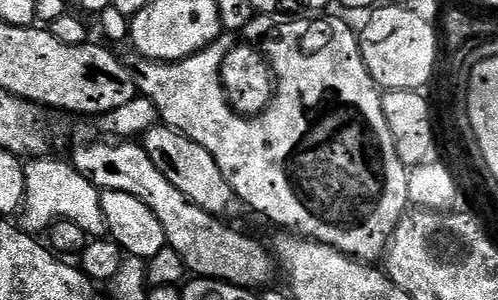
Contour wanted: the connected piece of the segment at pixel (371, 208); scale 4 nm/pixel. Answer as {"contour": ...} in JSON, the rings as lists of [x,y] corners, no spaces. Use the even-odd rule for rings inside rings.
{"contour":[[[258,16],[252,21],[250,34],[260,41],[258,49],[267,59],[274,75],[272,101],[265,107],[263,113],[255,117],[245,117],[232,109],[228,103],[228,94],[220,80],[223,60],[234,47],[233,35],[227,32],[221,33],[220,37],[214,39],[205,50],[199,50],[196,54],[177,62],[154,62],[150,58],[132,56],[132,59],[127,59],[126,65],[130,72],[130,80],[134,80],[137,91],[143,97],[150,99],[154,108],[160,113],[160,122],[169,126],[171,130],[176,130],[179,134],[184,134],[190,140],[194,140],[194,144],[202,144],[202,148],[206,148],[206,152],[210,152],[210,156],[214,156],[218,168],[222,168],[222,176],[226,176],[230,188],[234,188],[234,192],[247,209],[249,206],[250,209],[257,210],[262,217],[269,218],[274,225],[280,226],[276,228],[281,231],[291,232],[299,237],[326,244],[350,258],[355,258],[358,262],[376,264],[379,263],[379,258],[381,261],[385,257],[394,228],[402,221],[409,209],[409,167],[404,166],[402,160],[398,160],[398,152],[394,148],[394,136],[390,136],[390,128],[386,124],[386,116],[382,112],[382,94],[362,60],[357,31],[351,30],[340,18],[324,17],[328,16],[296,16],[291,20],[284,20],[288,22],[276,22],[280,20],[272,16]]]}

